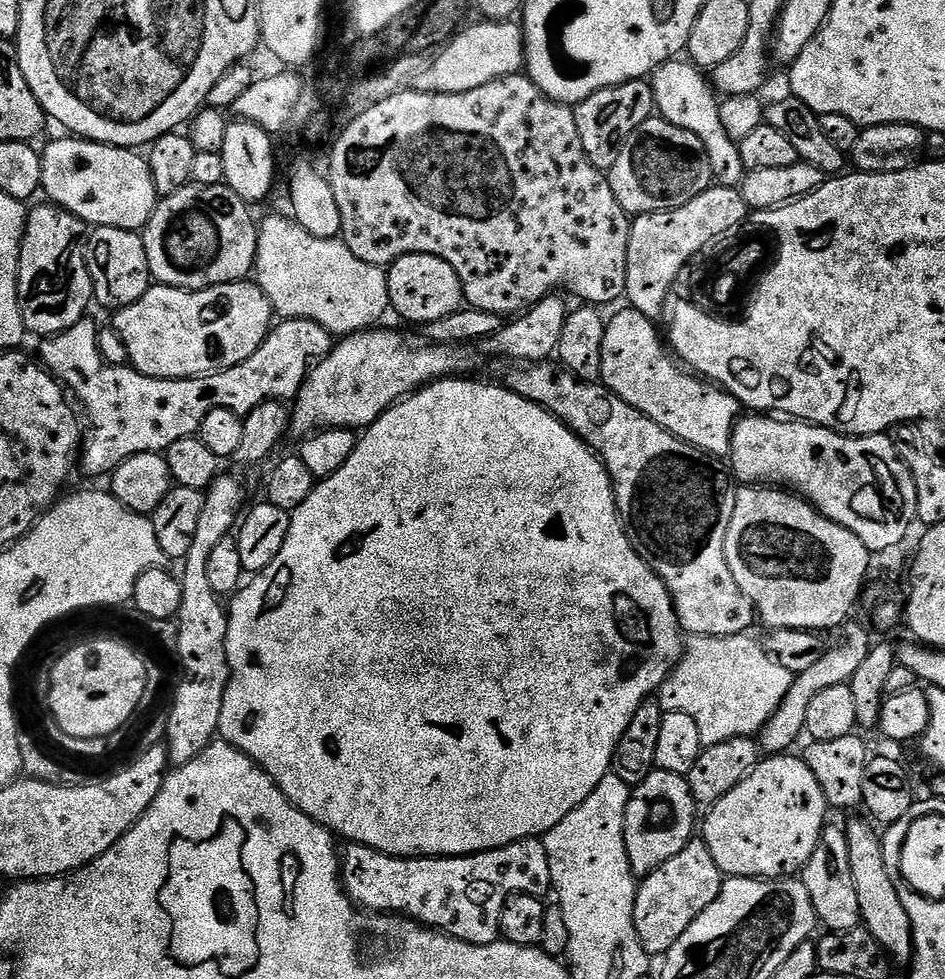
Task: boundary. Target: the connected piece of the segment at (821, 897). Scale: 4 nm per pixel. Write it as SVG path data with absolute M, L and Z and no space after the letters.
M825 827L818 846L814 846L814 854L810 854L810 862L806 862L802 870L802 879L816 911L816 919L823 927L825 924L828 932L845 932L861 927L858 893L854 890L854 878L850 874L850 850L846 846L843 827Z

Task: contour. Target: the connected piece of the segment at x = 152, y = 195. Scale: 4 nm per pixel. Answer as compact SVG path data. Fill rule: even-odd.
M67 138L68 140L52 140L45 148L42 148L42 192L55 207L64 208L70 214L74 214L78 219L84 221L89 226L96 228L121 228L127 232L135 232L143 229L148 223L148 219L152 217L152 211L155 210L158 197L156 187L154 186L154 178L150 174L150 166L147 159L139 151L131 148L115 148L112 144L97 144L94 140L86 140L83 138Z

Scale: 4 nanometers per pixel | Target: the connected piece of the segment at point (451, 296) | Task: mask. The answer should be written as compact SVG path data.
M410 254L398 258L387 269L391 311L404 320L423 326L460 311L465 303L464 288L450 262L430 254Z

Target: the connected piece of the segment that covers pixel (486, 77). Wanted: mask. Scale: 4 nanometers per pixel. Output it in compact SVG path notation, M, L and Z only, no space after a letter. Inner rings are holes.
M489 19L480 23L484 24L469 23L433 55L431 64L414 81L419 91L462 94L466 90L478 90L486 82L515 76L525 67L524 30L519 23Z

